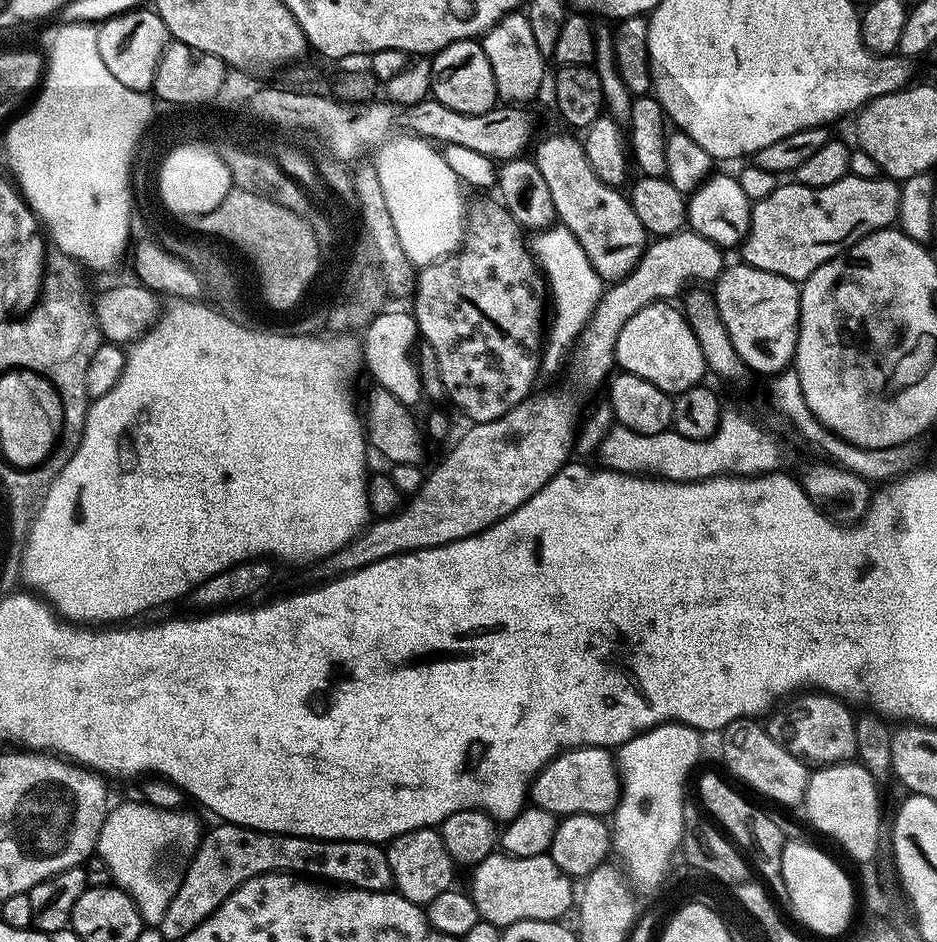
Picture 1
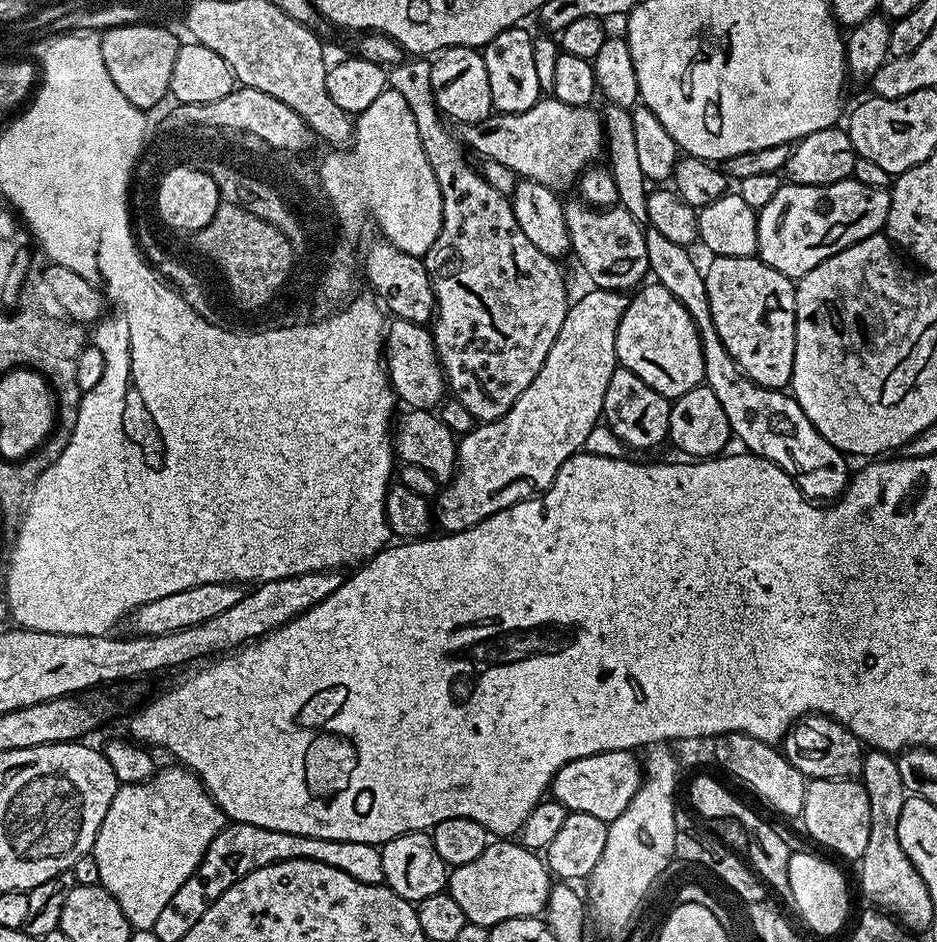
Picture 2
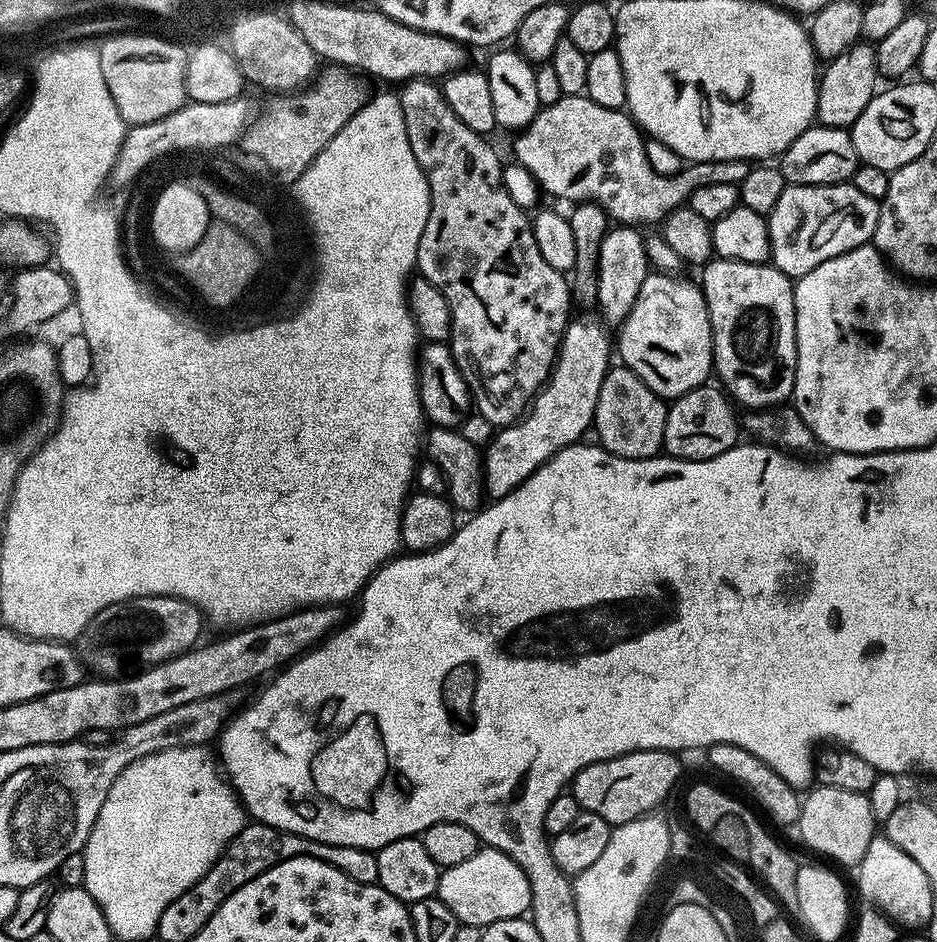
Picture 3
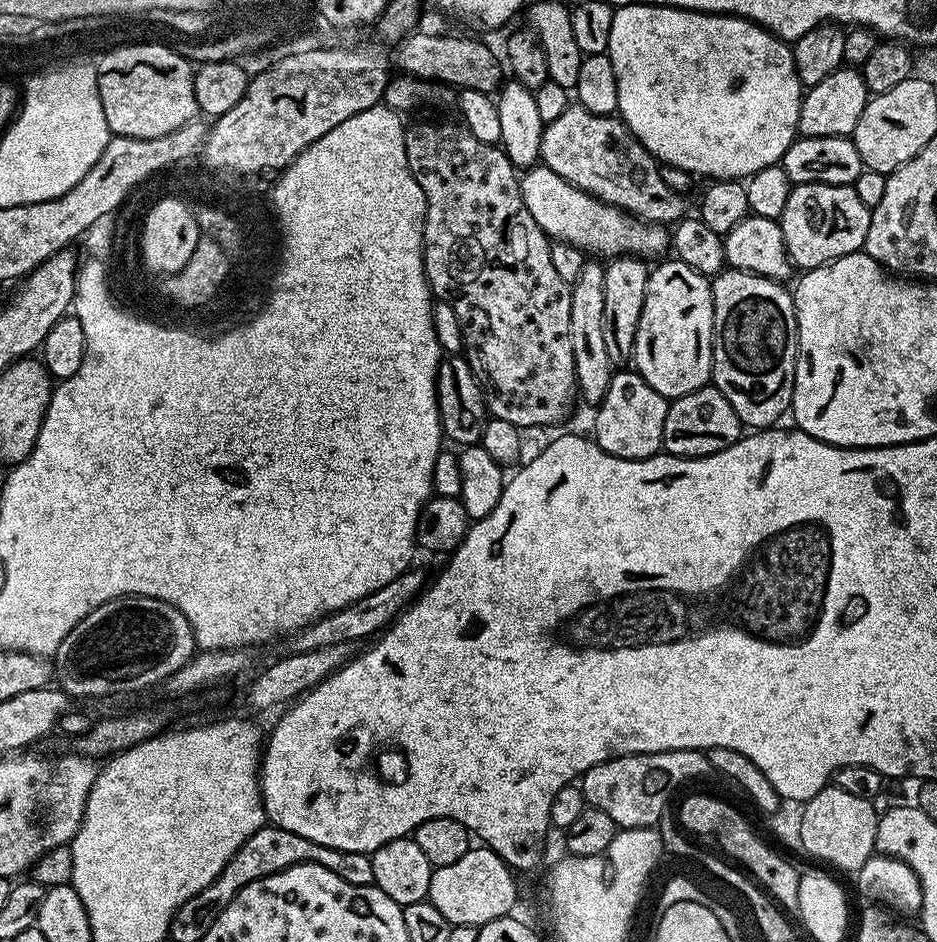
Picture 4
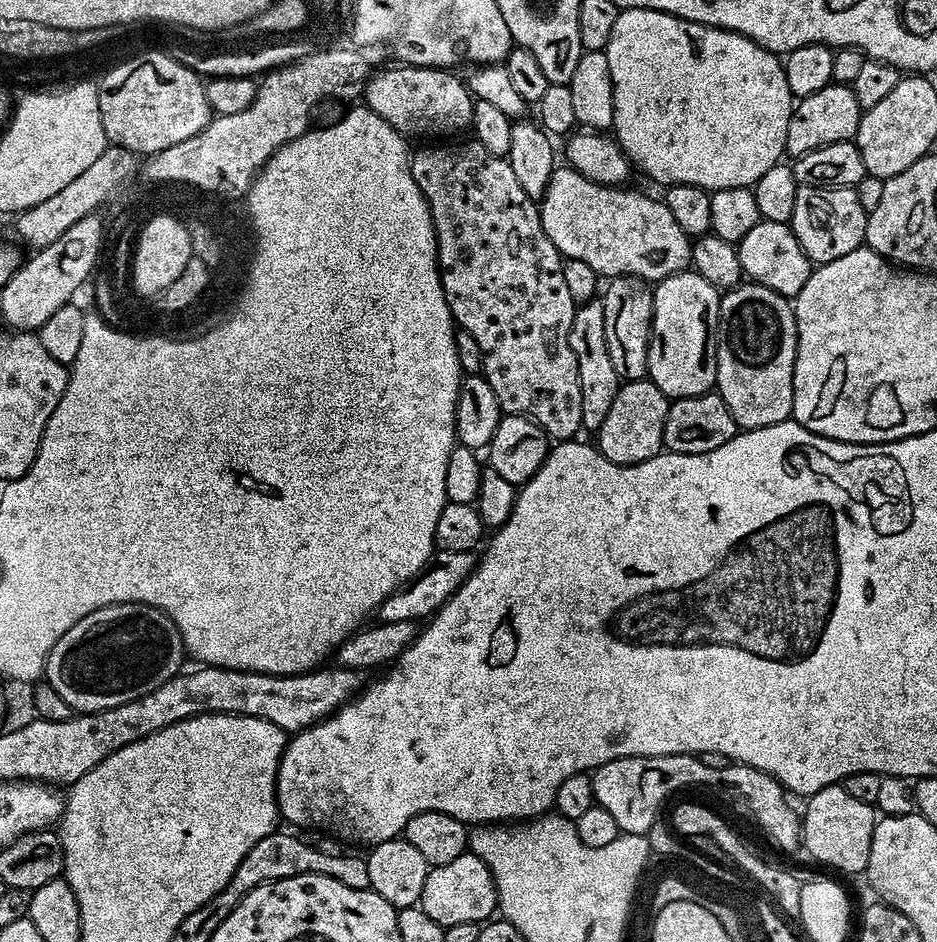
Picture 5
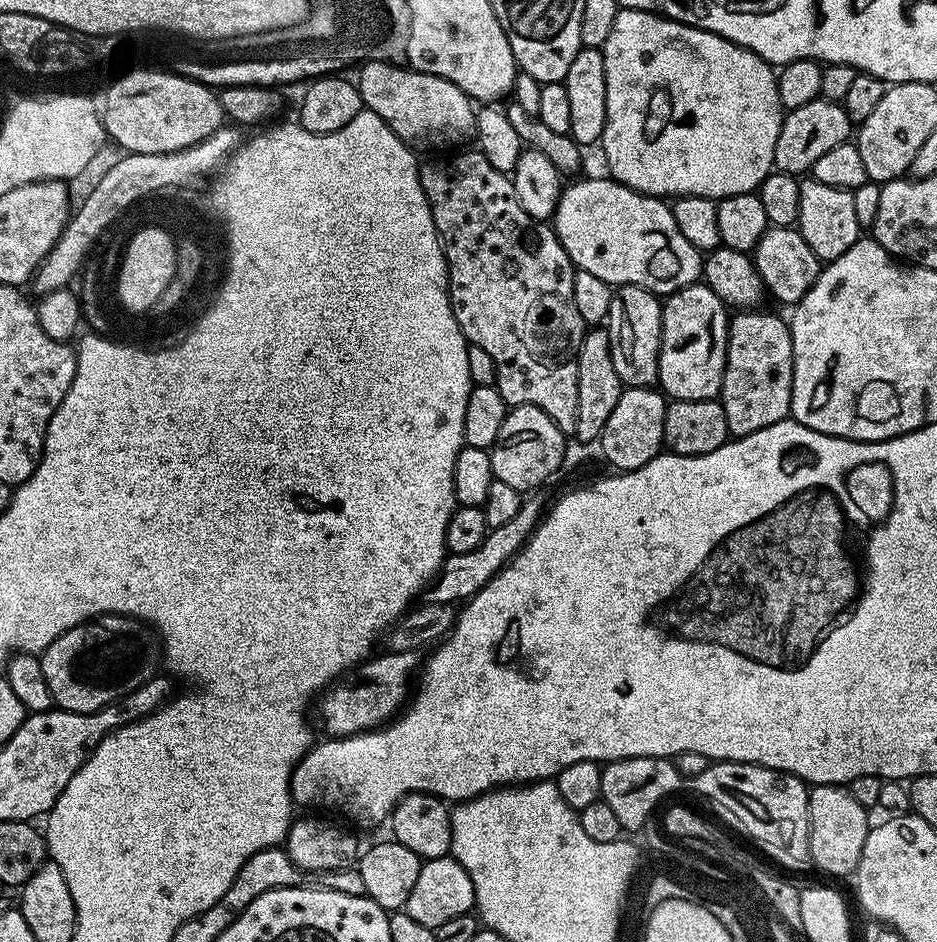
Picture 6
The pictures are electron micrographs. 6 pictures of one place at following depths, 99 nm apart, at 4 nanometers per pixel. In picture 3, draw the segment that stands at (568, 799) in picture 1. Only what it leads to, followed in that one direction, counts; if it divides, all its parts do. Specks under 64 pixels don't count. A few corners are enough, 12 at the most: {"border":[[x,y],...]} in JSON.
{"border":[[663,750],[594,762],[572,779],[613,826],[657,811],[680,780]]}

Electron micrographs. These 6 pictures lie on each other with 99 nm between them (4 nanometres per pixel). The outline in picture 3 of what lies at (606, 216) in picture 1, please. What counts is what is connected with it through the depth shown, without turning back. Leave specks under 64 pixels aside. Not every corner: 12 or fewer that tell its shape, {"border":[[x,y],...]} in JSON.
{"border":[[609,227],[596,271],[596,304],[624,323],[650,271],[645,237]]}

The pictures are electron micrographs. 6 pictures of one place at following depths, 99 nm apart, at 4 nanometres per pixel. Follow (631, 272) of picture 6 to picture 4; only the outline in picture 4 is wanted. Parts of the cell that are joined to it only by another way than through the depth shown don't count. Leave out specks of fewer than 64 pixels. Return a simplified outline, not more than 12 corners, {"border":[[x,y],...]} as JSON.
{"border":[[542,162],[520,176],[548,237],[596,258],[660,258],[665,225],[578,190]]}

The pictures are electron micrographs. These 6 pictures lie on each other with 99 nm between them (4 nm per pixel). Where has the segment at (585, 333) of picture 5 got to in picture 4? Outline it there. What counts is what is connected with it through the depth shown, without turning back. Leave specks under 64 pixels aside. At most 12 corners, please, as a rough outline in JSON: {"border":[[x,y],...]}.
{"border":[[585,259],[570,298],[570,346],[581,401],[599,406],[606,354],[605,265]]}

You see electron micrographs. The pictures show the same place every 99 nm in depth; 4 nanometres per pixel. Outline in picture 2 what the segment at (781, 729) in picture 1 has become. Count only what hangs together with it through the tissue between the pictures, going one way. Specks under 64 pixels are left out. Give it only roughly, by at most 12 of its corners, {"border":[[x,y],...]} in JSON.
{"border":[[801,716],[782,753],[808,780],[854,780],[865,745],[833,716]]}

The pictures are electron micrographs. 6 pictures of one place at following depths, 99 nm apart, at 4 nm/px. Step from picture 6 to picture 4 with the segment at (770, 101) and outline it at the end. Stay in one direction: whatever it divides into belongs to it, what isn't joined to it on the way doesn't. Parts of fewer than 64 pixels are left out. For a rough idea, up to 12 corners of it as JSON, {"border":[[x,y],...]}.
{"border":[[614,11],[619,119],[709,181],[780,164],[805,89],[742,16]]}

